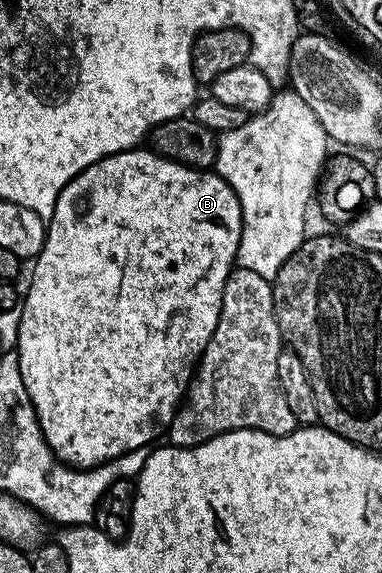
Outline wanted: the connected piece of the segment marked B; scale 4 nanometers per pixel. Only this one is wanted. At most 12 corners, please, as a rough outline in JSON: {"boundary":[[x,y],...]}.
{"boundary":[[118,151],[61,189],[21,299],[49,449],[166,432],[243,223]]}

